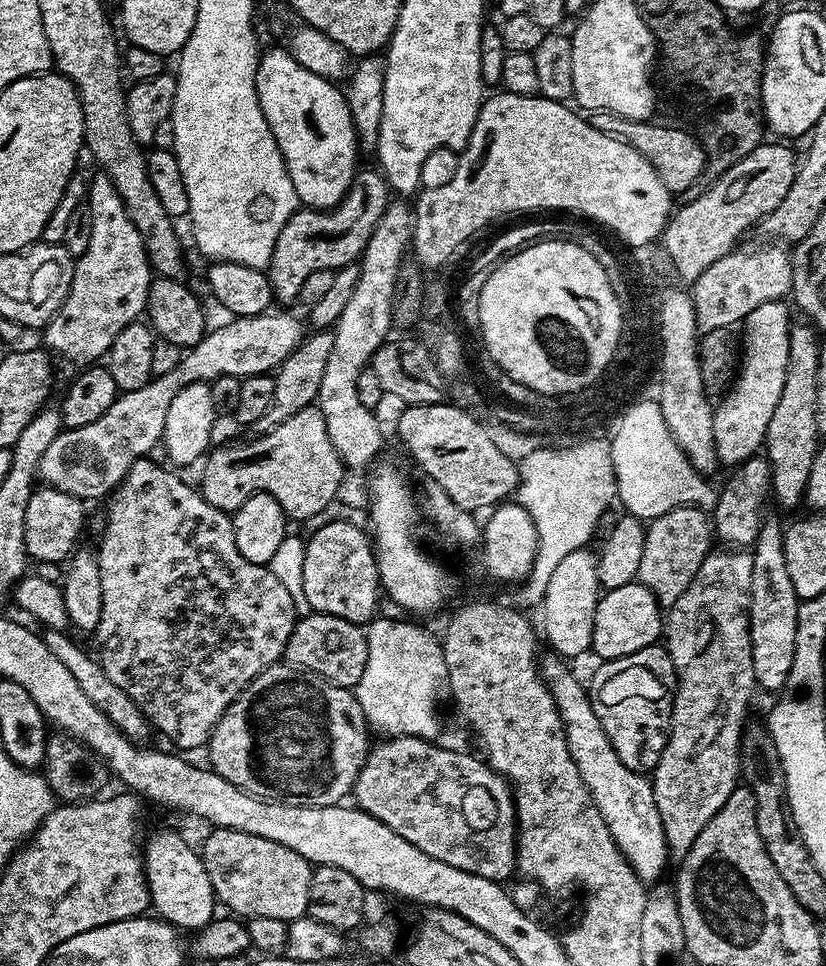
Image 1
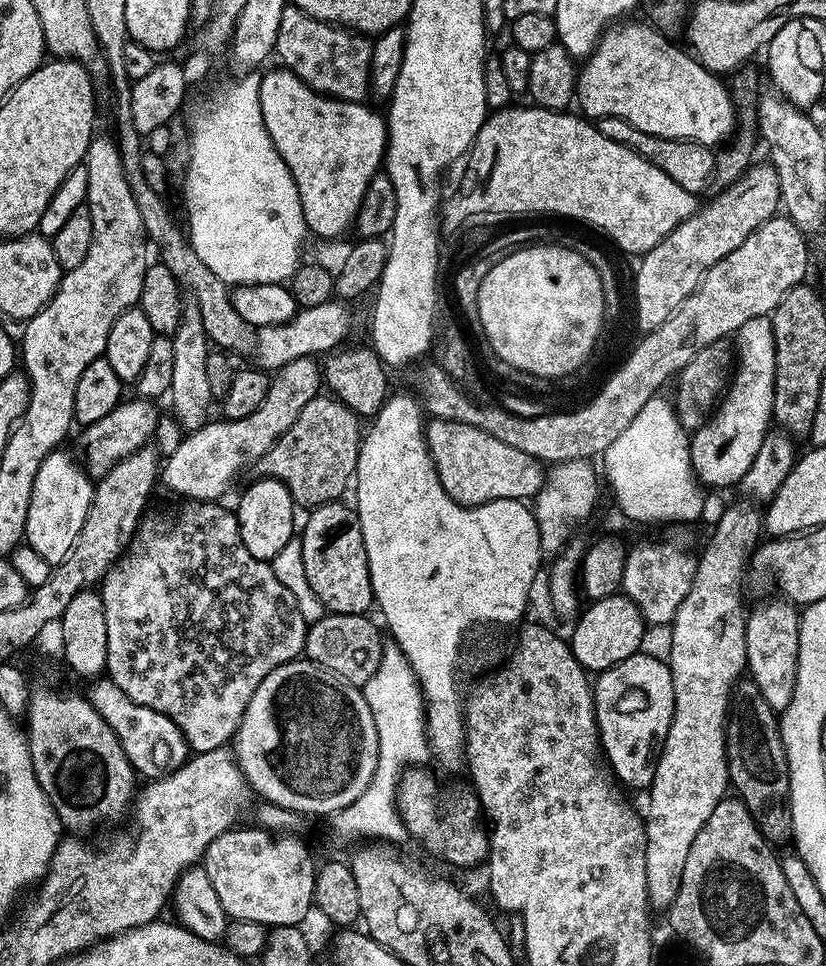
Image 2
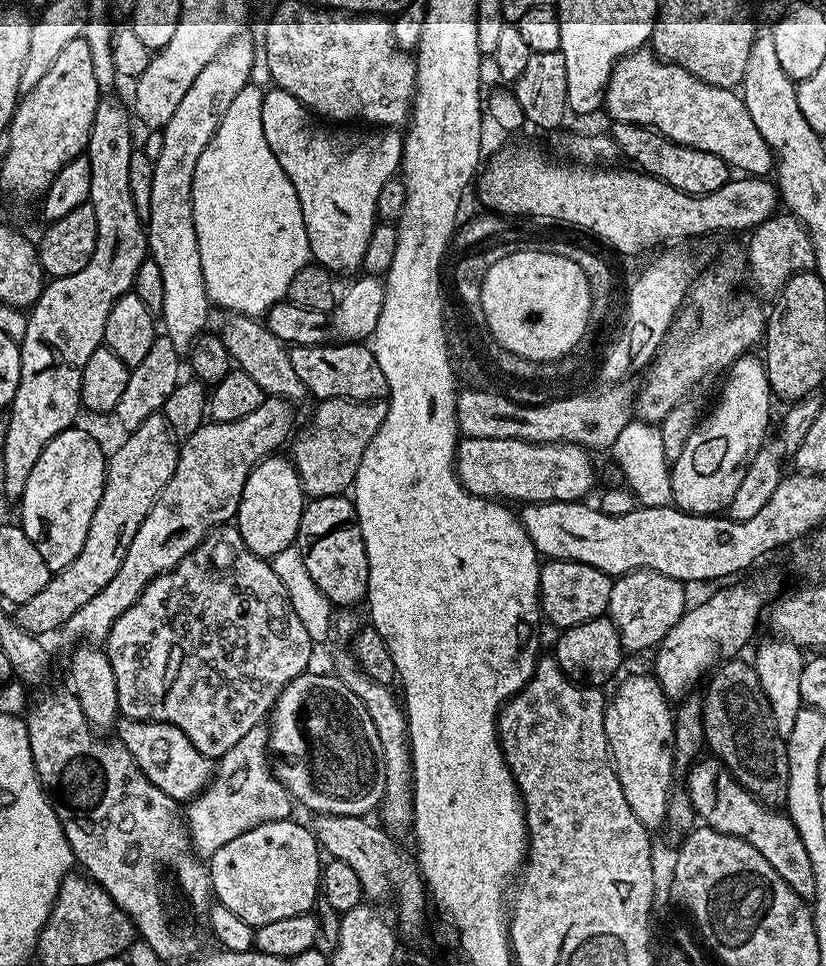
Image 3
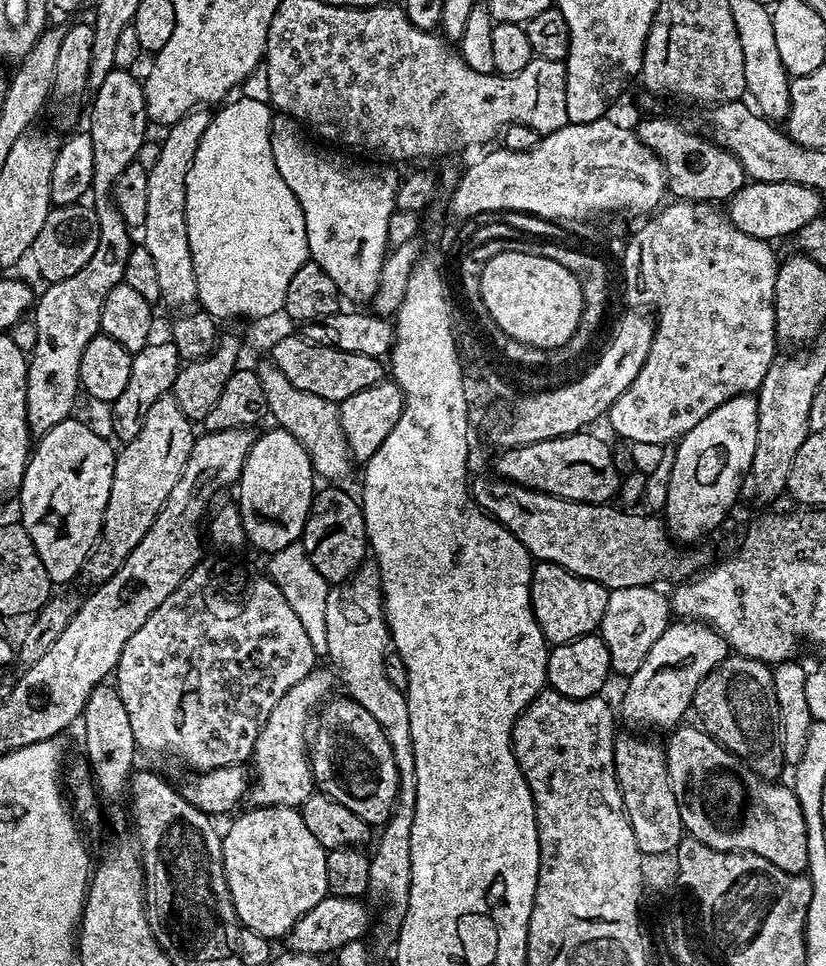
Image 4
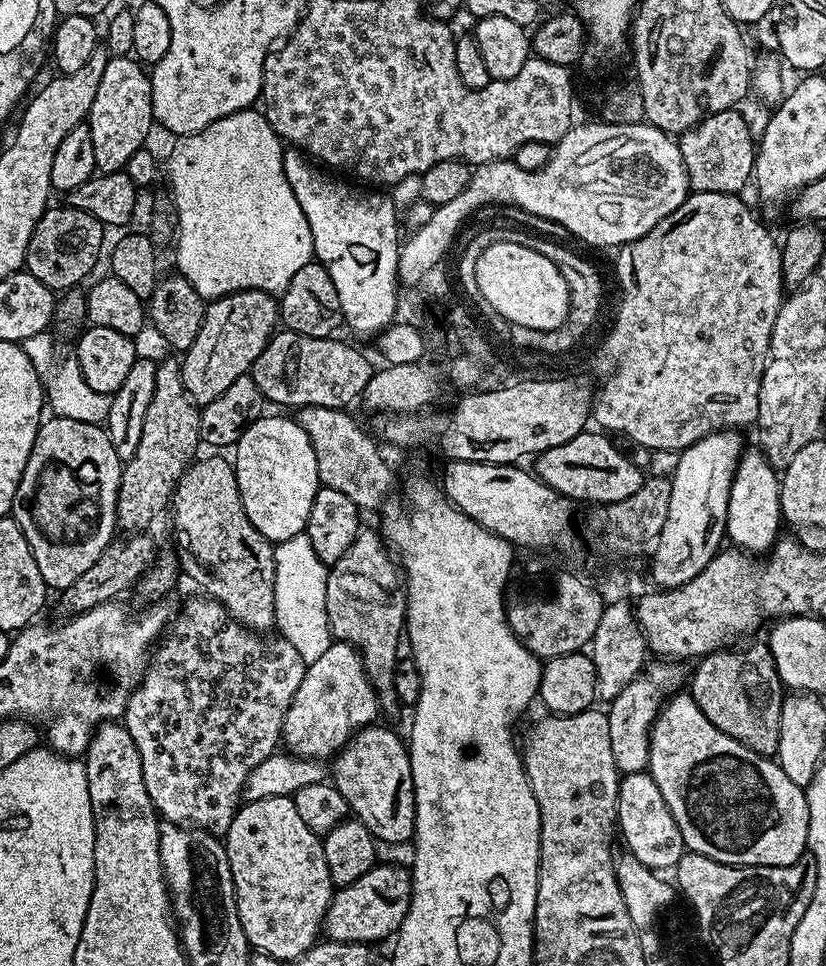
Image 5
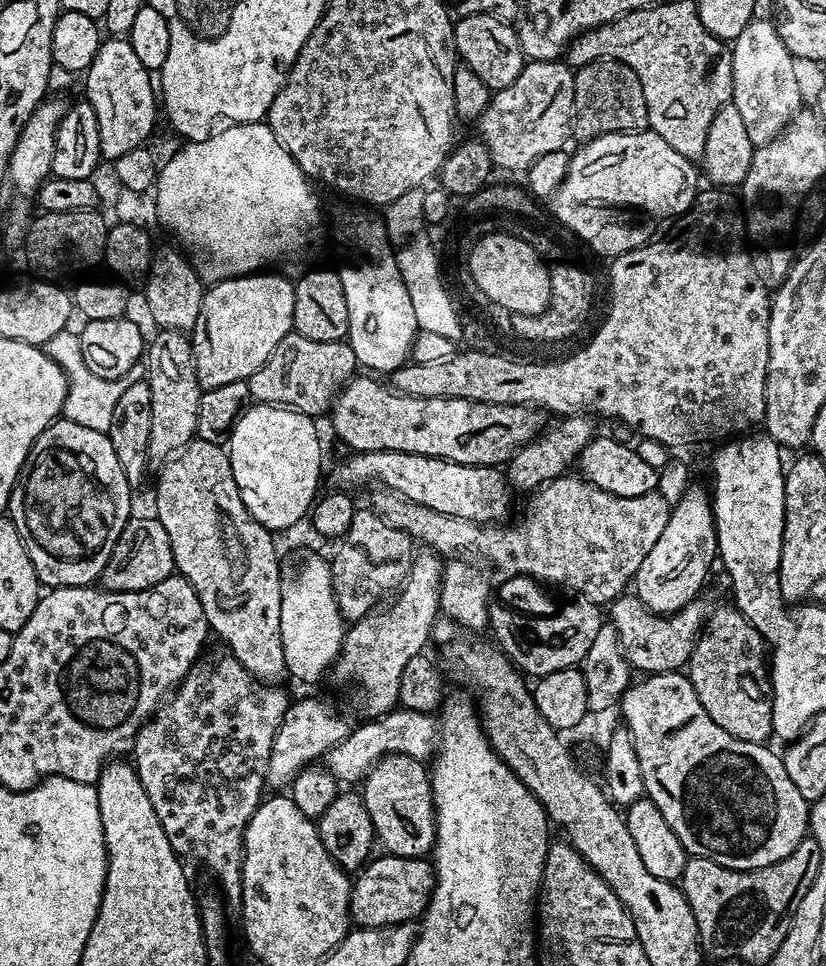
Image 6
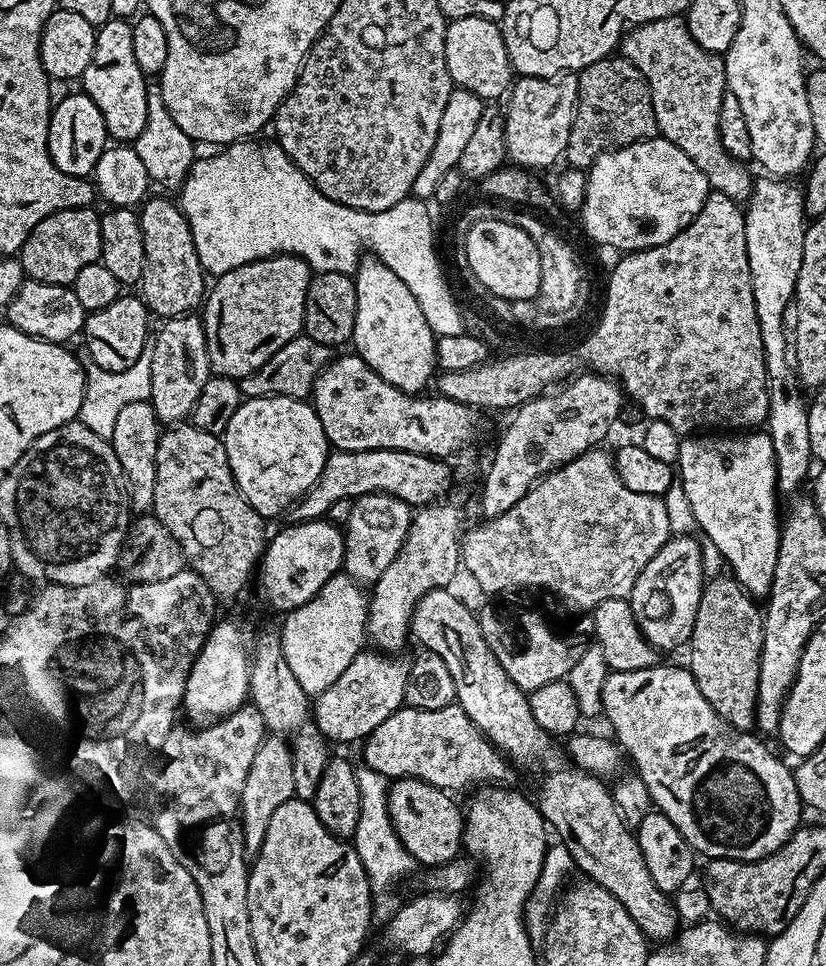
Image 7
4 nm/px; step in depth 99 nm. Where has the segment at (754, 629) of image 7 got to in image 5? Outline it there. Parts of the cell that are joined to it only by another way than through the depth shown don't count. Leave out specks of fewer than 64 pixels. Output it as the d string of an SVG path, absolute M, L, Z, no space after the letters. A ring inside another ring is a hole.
M767 643L752 644L749 648L740 647L721 648L703 657L697 663L700 665L697 666L696 673L693 676L691 673L690 695L694 698L694 702L698 702L698 710L702 710L702 714L706 714L706 718L710 718L710 722L714 722L718 730L722 730L722 734L730 734L730 738L742 742L742 746L750 746L750 750L758 754L775 757L778 750L780 711L786 692L780 683L780 675Z

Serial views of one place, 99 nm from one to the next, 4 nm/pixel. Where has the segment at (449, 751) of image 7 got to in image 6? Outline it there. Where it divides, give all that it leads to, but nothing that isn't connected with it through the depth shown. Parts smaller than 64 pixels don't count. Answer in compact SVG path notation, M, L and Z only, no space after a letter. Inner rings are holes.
M393 710L385 716L368 718L351 729L348 737L338 742L322 758L323 767L341 785L356 786L384 756L409 756L427 761L438 743L438 724L429 713Z

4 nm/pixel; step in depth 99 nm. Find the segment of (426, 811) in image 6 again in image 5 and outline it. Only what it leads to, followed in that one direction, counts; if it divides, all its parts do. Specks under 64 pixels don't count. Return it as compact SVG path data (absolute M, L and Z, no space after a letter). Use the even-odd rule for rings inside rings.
M369 726L361 728L339 752L335 753L336 765L331 765L330 780L346 798L349 813L367 826L381 845L404 844L416 835L416 799L414 798L414 778L408 757L405 737L391 732L388 728Z

